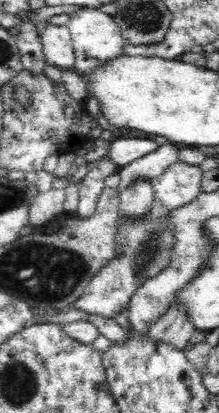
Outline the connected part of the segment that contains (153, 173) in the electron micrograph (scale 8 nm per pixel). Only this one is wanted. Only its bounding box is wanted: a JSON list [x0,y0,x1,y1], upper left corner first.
[118,143,180,191]

